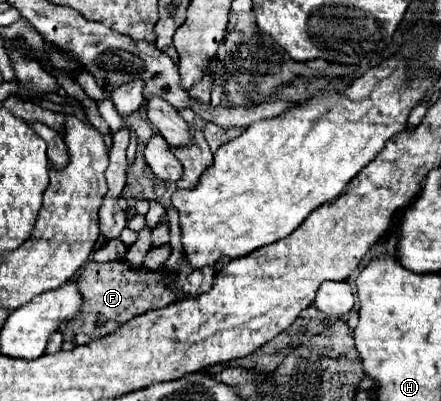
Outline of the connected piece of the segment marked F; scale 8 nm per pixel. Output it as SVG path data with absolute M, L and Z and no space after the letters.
M110 261L110 263L86 263L78 275L76 285L82 295L82 307L68 323L60 327L60 333L66 341L74 345L86 345L94 339L102 339L104 335L112 333L114 329L122 327L136 315L142 315L150 309L162 309L176 301L176 293L168 293L164 289L164 273L162 271L148 271L128 269L124 261Z

